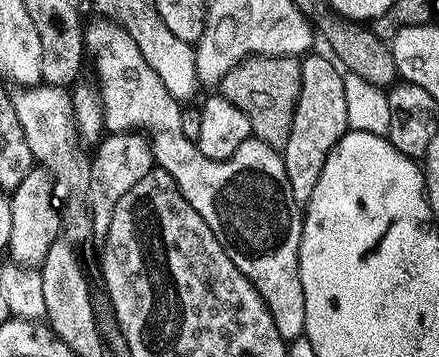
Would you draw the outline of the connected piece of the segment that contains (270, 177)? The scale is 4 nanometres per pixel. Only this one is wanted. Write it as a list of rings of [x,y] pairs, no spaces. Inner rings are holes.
[[[101,16],[98,22],[84,27],[85,53],[88,61],[93,61],[93,70],[97,73],[96,89],[101,99],[101,112],[105,115],[104,129],[109,132],[140,131],[146,132],[153,147],[153,160],[160,169],[167,171],[180,188],[182,196],[203,216],[207,228],[215,232],[219,244],[225,247],[227,256],[247,276],[259,292],[267,312],[271,312],[271,320],[275,320],[275,328],[279,328],[279,336],[292,340],[304,335],[307,312],[303,304],[303,284],[299,280],[299,244],[301,243],[302,211],[299,204],[291,196],[291,184],[287,180],[287,168],[284,157],[275,148],[271,148],[263,140],[250,136],[229,158],[221,162],[211,160],[199,152],[196,142],[183,136],[181,127],[182,107],[175,104],[171,92],[155,76],[155,68],[143,60],[143,52],[139,52],[139,44],[131,40],[131,36],[123,27],[108,17]]]

